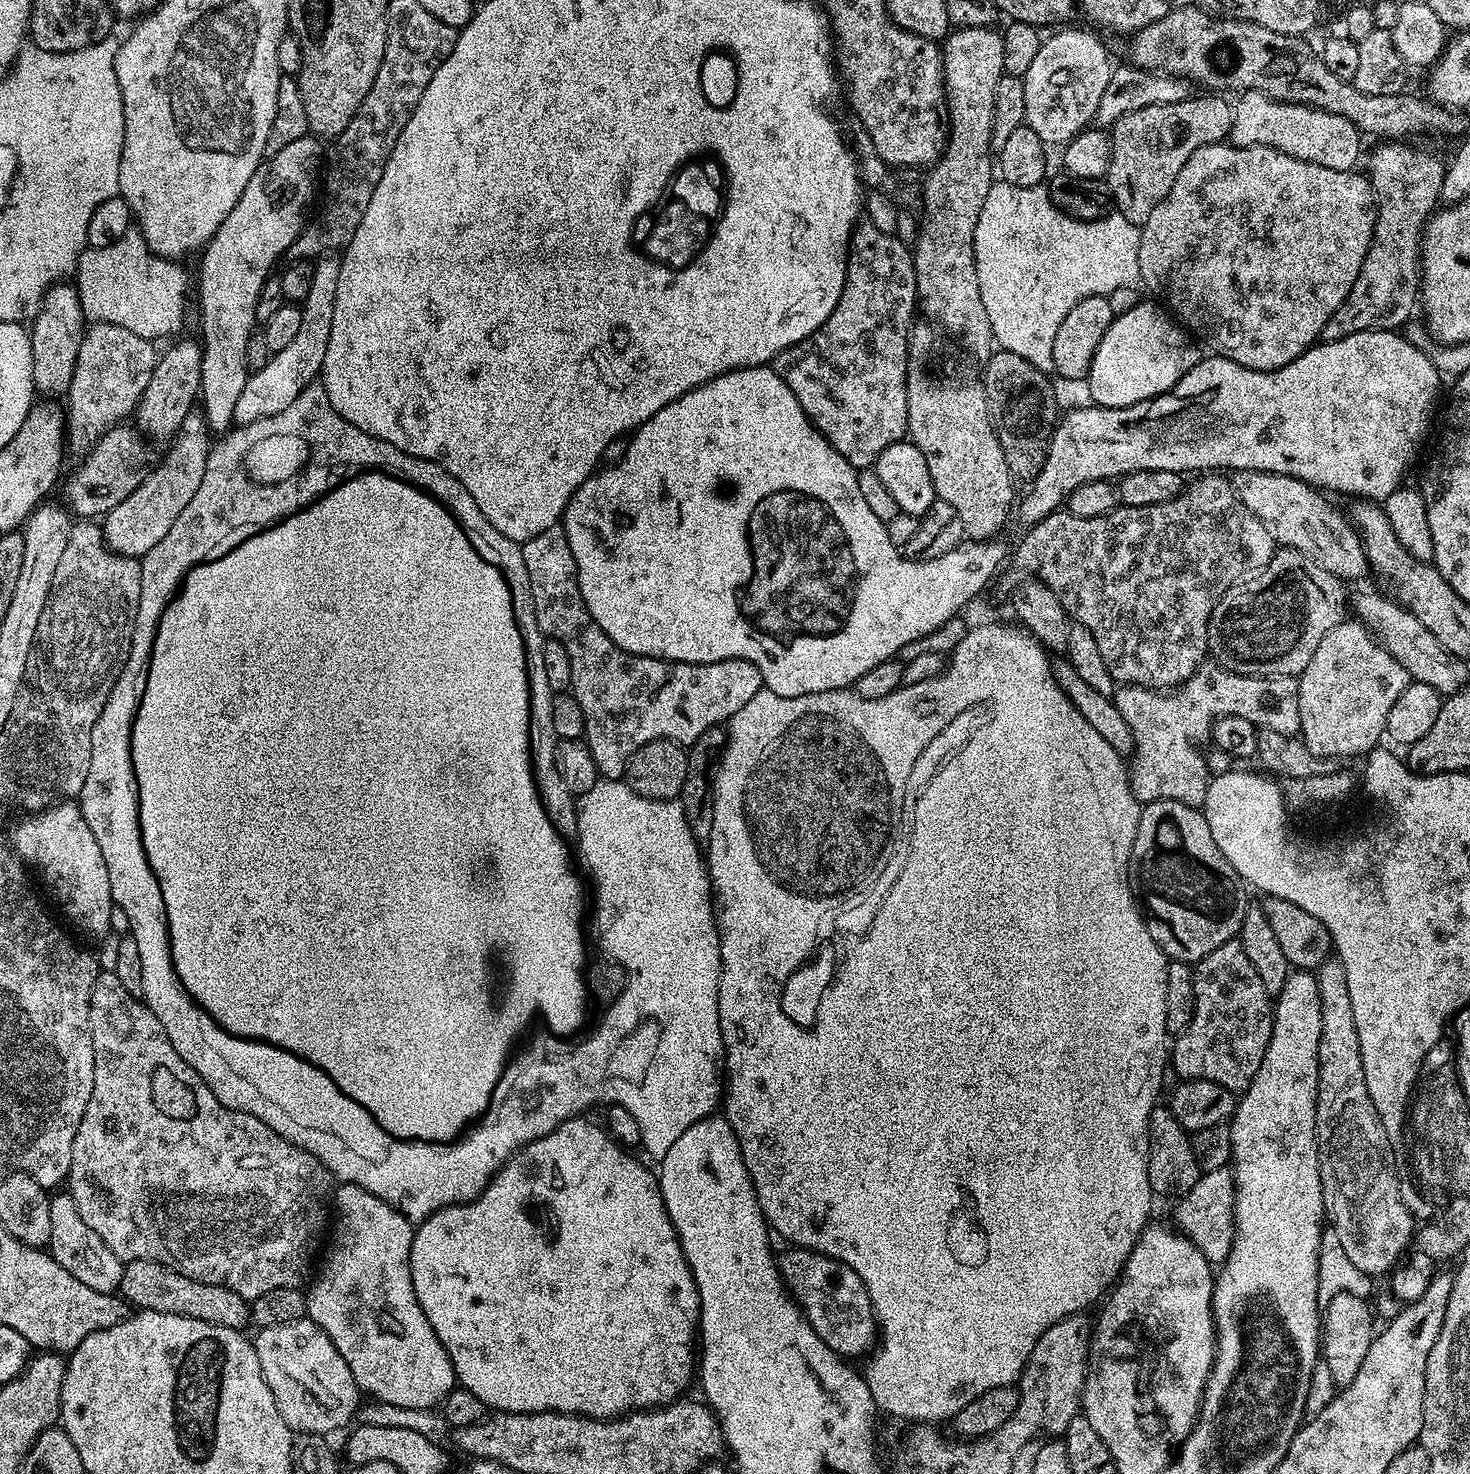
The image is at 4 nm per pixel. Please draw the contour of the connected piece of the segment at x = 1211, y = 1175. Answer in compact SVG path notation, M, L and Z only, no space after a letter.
M1231 1167L1219 1168L1203 1173L1198 1182L1185 1195L1179 1197L1176 1208L1176 1224L1183 1235L1195 1244L1196 1249L1208 1259L1209 1264L1219 1266L1224 1263L1226 1257L1230 1254L1232 1239L1236 1233L1236 1219L1234 1218L1234 1202L1236 1201L1236 1179L1232 1176Z

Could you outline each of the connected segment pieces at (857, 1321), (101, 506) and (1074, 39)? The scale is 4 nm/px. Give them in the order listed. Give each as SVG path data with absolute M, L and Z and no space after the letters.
M785 1247L784 1253L779 1253L778 1267L780 1276L784 1279L784 1286L792 1294L792 1299L802 1306L802 1311L808 1318L808 1324L826 1342L826 1346L833 1348L839 1356L853 1358L863 1352L871 1353L878 1344L878 1325L876 1311L872 1308L870 1294L862 1282L862 1278L850 1265L832 1256L825 1256L822 1252L814 1252L811 1248Z
M117 426L110 429L93 448L83 455L80 465L64 484L64 500L69 513L76 518L103 518L114 506L126 502L147 478L158 460L158 452L135 427Z
M1068 26L1063 30L1053 31L1056 33L1049 40L1047 37L1041 43L1030 70L1026 70L1026 74L1022 78L1026 90L1024 124L1038 134L1038 138L1045 146L1052 146L1052 144L1063 146L1093 123L1093 116L1099 109L1102 94L1105 93L1106 84L1110 82L1114 69L1114 61L1112 62L1108 57L1103 42L1092 32L1083 32L1080 28L1072 27Z

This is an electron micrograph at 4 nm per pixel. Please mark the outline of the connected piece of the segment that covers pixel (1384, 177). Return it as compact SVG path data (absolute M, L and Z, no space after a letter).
M1380 142L1368 160L1366 175L1372 181L1372 195L1376 201L1376 225L1370 242L1370 250L1362 262L1362 270L1350 290L1347 300L1326 322L1323 339L1341 340L1359 332L1387 332L1407 325L1412 311L1418 308L1420 291L1420 257L1422 233L1433 212L1441 203L1440 191L1444 181L1445 161L1439 160L1424 148L1411 148L1408 142Z

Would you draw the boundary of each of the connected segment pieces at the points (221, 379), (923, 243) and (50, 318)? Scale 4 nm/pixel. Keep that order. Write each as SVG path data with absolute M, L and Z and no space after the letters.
M309 134L298 138L298 142L290 142L278 154L261 160L258 170L254 170L254 178L246 182L246 190L242 190L242 198L238 198L238 206L226 214L226 222L218 226L212 235L212 241L205 244L200 260L200 324L204 327L202 339L202 378L200 379L199 399L204 400L202 411L209 429L216 434L224 434L233 427L234 406L242 394L242 386L246 386L250 369L246 358L246 342L250 342L256 323L256 303L265 282L270 279L272 267L279 256L287 253L288 247L298 238L304 229L308 207L312 199L318 196L318 173L322 168L321 141Z
M992 26L956 28L949 31L943 41L946 143L944 152L936 159L936 163L923 173L924 221L920 224L920 233L916 236L912 254L919 311L925 312L928 315L925 317L939 325L949 337L957 341L960 339L977 362L987 360L994 351L990 318L986 315L986 306L982 306L982 293L978 291L978 270L974 262L974 226L978 226L982 202L986 202L986 194L990 194L990 186L994 182L994 90L998 86L998 78L1005 75L1002 62L1004 37L999 31L995 32L996 30Z
M72 282L53 284L42 298L40 309L30 324L34 362L32 381L41 397L56 398L59 392L60 395L67 393L74 378L74 362L78 362L78 346L82 346L85 331L86 321L77 285Z

